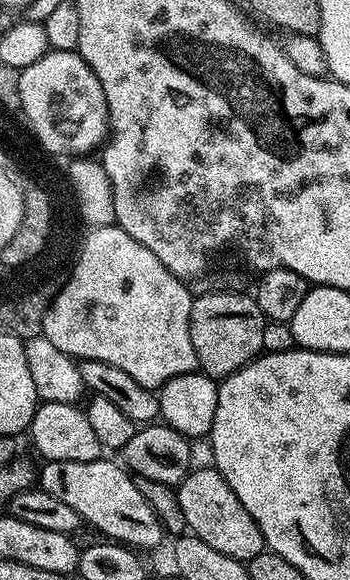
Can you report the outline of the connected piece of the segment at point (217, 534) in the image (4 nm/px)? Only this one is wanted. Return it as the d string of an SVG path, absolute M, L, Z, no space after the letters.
M207 465L200 469L192 469L184 477L183 482L178 484L179 500L181 501L181 513L185 513L185 521L188 528L205 545L213 545L213 549L225 553L225 557L249 560L257 557L265 549L263 534L253 521L249 509L237 501L237 493L229 489L225 477L216 471L214 466Z

